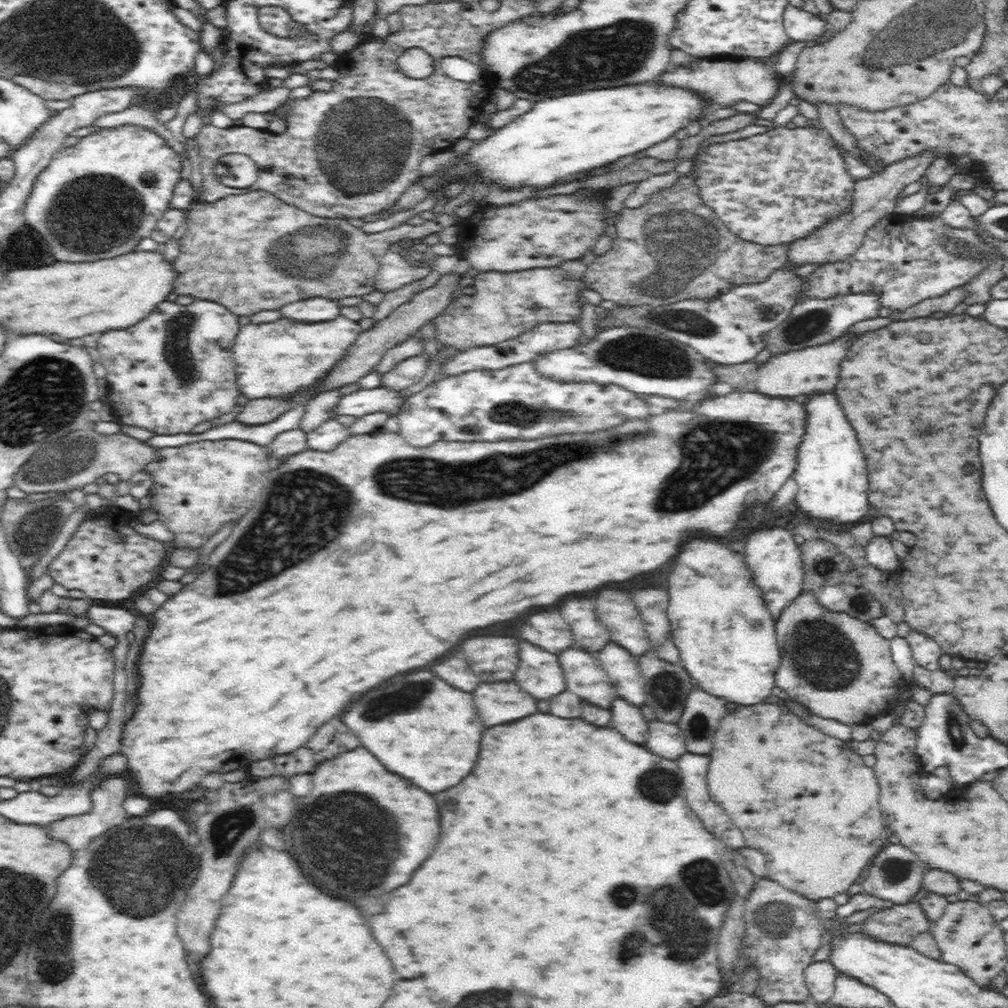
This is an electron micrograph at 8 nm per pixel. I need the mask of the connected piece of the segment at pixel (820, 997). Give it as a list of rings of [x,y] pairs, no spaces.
[[[828,961],[812,962],[804,970],[805,986],[818,1006],[826,1006],[835,991],[837,973]]]

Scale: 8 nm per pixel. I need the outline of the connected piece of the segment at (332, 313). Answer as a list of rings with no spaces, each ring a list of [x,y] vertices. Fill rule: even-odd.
[[[324,298],[305,299],[303,302],[294,302],[292,305],[287,305],[279,309],[281,316],[296,321],[318,322],[329,321],[342,314],[342,306],[339,300]]]

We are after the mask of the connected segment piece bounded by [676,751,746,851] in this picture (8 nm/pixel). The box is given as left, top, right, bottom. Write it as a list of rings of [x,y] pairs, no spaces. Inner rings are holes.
[[[686,752],[684,756],[680,756],[676,760],[680,778],[680,785],[683,789],[683,797],[688,806],[700,817],[700,820],[704,823],[704,826],[717,838],[719,839],[725,847],[732,849],[734,851],[740,850],[745,847],[745,839],[743,837],[742,831],[734,824],[730,815],[721,807],[718,806],[710,796],[708,788],[708,774],[710,766],[710,758],[702,756],[701,754],[692,754],[691,752]]]

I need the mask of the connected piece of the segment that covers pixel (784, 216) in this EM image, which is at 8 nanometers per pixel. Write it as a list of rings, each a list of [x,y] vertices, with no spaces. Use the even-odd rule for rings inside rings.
[[[774,127],[744,139],[708,146],[695,181],[704,203],[740,239],[762,246],[790,245],[818,230],[826,219],[847,211],[851,203],[855,180],[836,145],[826,129]]]

